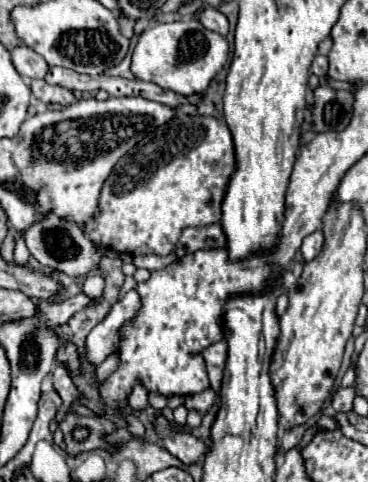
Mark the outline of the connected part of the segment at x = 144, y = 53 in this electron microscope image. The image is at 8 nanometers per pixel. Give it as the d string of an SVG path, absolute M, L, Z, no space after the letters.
M194 19L174 23L156 23L148 27L132 53L132 73L140 81L150 81L178 95L202 93L228 59L228 43L222 35L208 31Z

